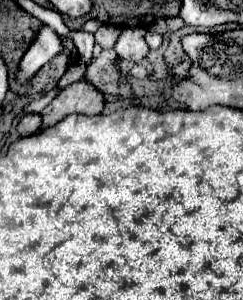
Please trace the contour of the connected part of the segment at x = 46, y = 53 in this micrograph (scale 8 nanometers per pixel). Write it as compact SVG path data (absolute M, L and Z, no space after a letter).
M43 26L43 30L37 34L33 44L21 58L19 68L43 68L53 56L61 52L59 44L61 44L59 36L49 26Z

